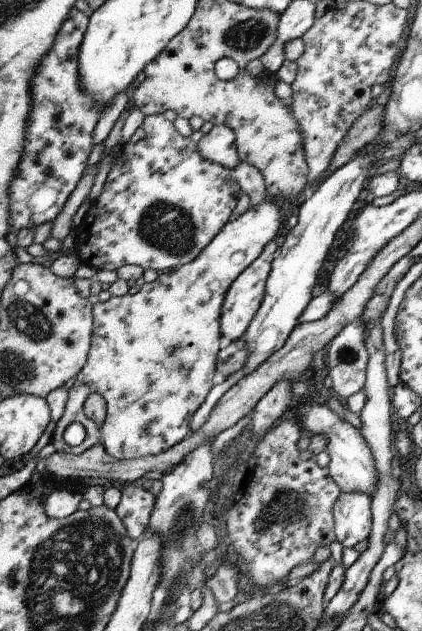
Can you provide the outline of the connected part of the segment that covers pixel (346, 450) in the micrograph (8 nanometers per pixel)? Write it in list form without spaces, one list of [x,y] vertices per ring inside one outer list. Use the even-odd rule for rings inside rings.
[[[305,401],[296,408],[296,417],[300,421],[301,427],[313,435],[325,435],[327,437],[326,450],[329,453],[330,461],[328,464],[331,477],[338,484],[340,491],[355,491],[355,493],[365,493],[373,497],[373,491],[379,483],[379,473],[375,469],[373,453],[369,445],[359,430],[351,423],[339,417],[327,405],[314,401]]]

